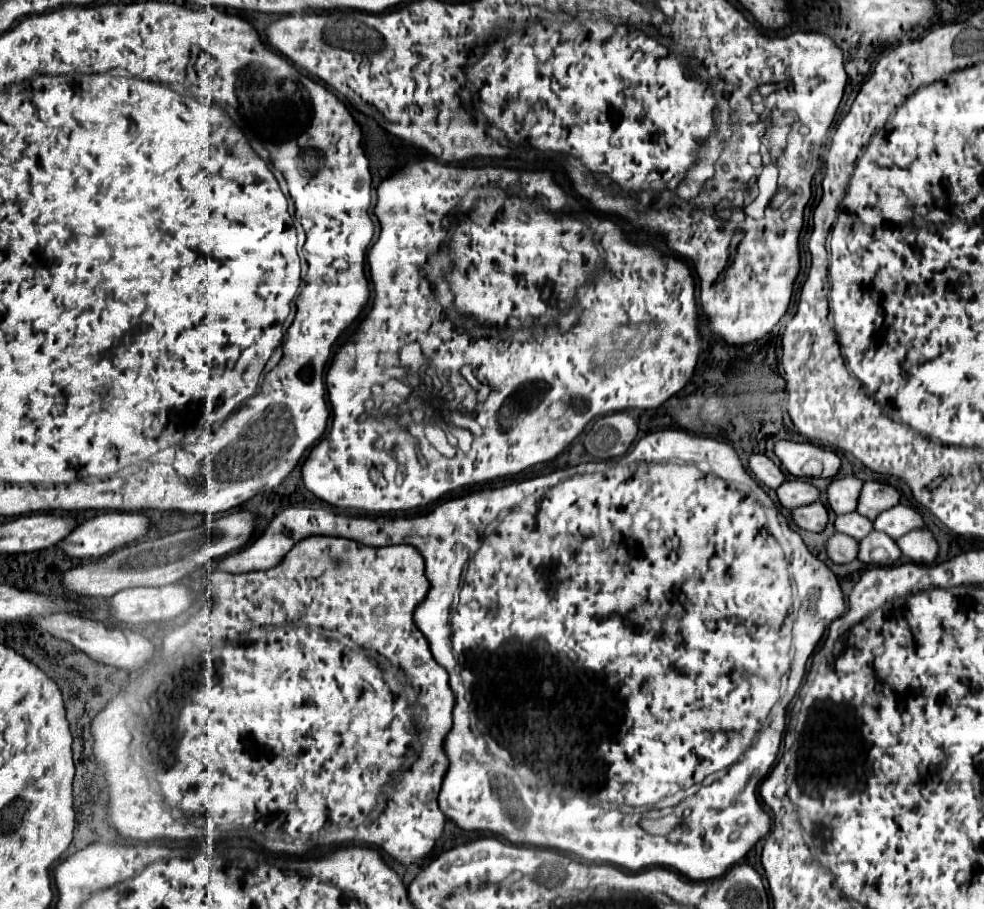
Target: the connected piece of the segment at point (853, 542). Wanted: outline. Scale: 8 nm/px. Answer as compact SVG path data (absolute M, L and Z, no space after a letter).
M835 533L827 541L827 555L835 563L851 563L857 559L857 539L847 537L843 533Z

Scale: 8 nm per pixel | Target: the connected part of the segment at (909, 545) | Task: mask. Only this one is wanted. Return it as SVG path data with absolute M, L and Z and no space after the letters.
M917 529L917 531L903 535L901 539L897 539L897 545L905 557L923 565L931 565L939 555L939 545L933 533L925 529Z

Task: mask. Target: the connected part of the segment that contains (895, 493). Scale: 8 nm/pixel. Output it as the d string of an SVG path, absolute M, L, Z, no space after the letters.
M867 481L863 485L863 491L861 491L861 497L859 497L857 513L865 515L867 519L873 521L875 515L879 515L887 507L899 503L899 499L901 499L901 493L893 485L879 483L879 481Z

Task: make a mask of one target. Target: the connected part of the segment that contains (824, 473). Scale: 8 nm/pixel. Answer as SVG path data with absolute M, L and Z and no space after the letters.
M779 441L775 455L793 477L829 477L833 479L841 469L841 457L835 451L821 449L813 443Z

